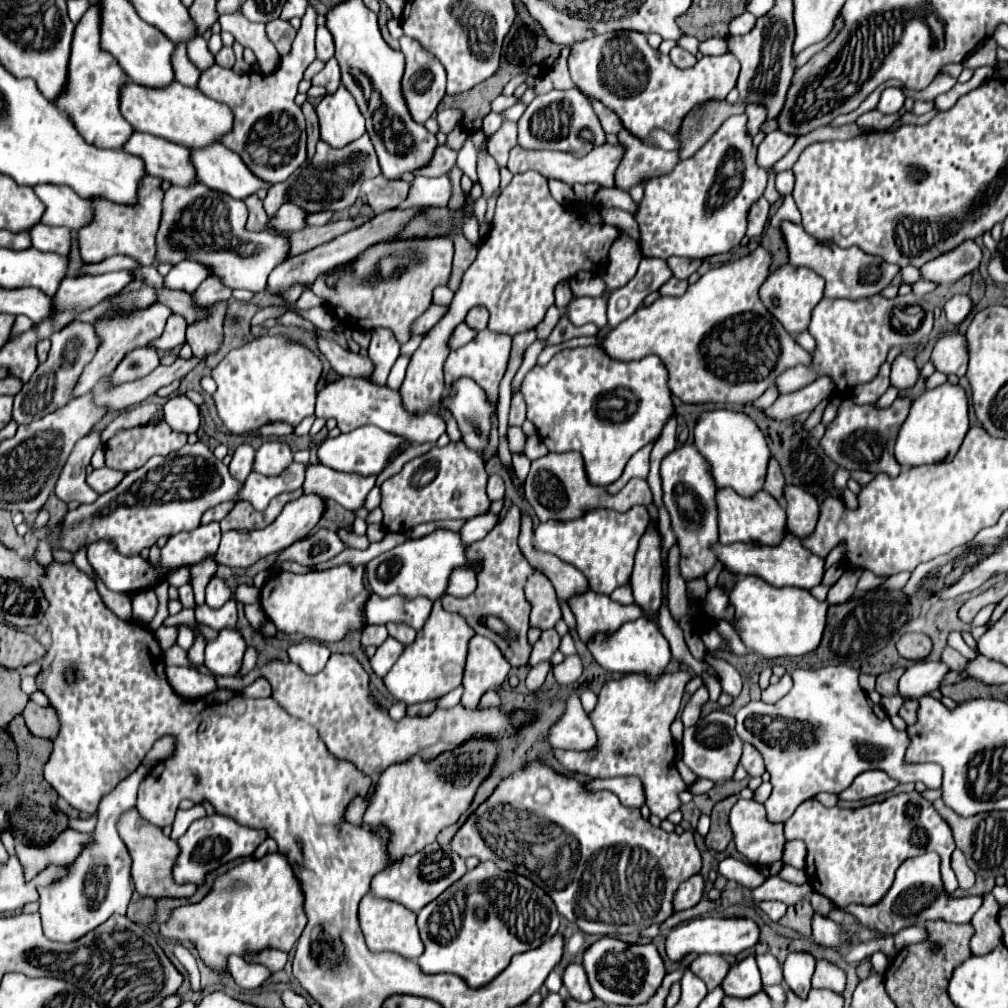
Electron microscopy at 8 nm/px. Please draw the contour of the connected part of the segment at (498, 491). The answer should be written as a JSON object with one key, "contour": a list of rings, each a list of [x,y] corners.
{"contour":[[[491,475],[488,478],[486,492],[488,498],[494,502],[494,500],[500,500],[505,496],[504,480],[499,475]]]}

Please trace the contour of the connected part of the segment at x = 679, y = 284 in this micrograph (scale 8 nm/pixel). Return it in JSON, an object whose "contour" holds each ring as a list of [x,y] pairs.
{"contour":[[[670,278],[662,288],[660,288],[660,296],[682,296],[688,290],[688,282],[686,280],[678,280],[678,278]]]}

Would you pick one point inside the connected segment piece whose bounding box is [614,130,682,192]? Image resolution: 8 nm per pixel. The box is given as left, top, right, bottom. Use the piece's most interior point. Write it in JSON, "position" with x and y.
{"position":[640,163]}

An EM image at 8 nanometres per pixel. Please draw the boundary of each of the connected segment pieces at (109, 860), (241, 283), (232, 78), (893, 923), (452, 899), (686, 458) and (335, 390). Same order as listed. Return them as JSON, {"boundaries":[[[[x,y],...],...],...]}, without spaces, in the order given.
{"boundaries":[[[[154,764],[138,766],[134,774],[130,774],[124,782],[120,782],[110,794],[106,794],[98,806],[96,820],[98,826],[94,830],[94,844],[90,844],[82,856],[72,864],[70,874],[46,888],[38,888],[40,892],[40,916],[44,934],[56,942],[76,942],[102,922],[106,922],[112,914],[126,914],[132,888],[130,888],[130,854],[124,842],[118,836],[116,822],[124,810],[136,808],[140,782],[150,774]]],[[[196,184],[192,188],[170,186],[162,202],[154,266],[174,266],[182,260],[204,262],[204,266],[212,266],[212,274],[220,274],[220,282],[224,282],[230,290],[246,288],[250,292],[262,292],[270,272],[288,256],[288,242],[272,234],[248,232],[246,218],[246,204],[230,198],[228,194],[210,190],[204,184]]],[[[308,6],[298,28],[298,36],[292,44],[292,52],[282,56],[280,68],[274,74],[264,76],[250,72],[236,76],[232,70],[214,64],[202,72],[198,82],[200,92],[230,106],[234,112],[234,130],[222,138],[222,144],[234,150],[258,178],[264,178],[270,184],[288,180],[290,174],[306,162],[306,122],[301,107],[296,106],[295,98],[304,70],[316,60],[316,18],[318,12],[314,6]]],[[[924,854],[916,858],[908,858],[896,872],[894,886],[890,892],[874,906],[850,906],[846,912],[852,912],[862,926],[882,932],[882,934],[896,934],[902,928],[922,924],[926,920],[946,920],[956,924],[966,924],[972,920],[976,910],[982,906],[982,896],[966,896],[966,898],[952,898],[944,894],[944,886],[940,880],[940,856],[938,854]]],[[[480,862],[420,910],[418,928],[424,942],[424,954],[418,958],[420,970],[424,974],[456,974],[472,988],[492,982],[514,954],[538,948],[558,932],[560,914],[552,898],[544,898],[548,918],[526,922],[524,910],[520,910],[520,898],[526,896],[546,896],[546,892],[524,876],[504,872],[492,862]]],[[[684,444],[662,460],[660,478],[664,508],[670,514],[672,530],[676,534],[676,546],[680,548],[680,576],[686,582],[706,578],[706,574],[716,564],[716,554],[712,554],[712,542],[718,542],[718,486],[716,482],[712,482],[712,474],[708,474],[708,462],[700,458],[700,452],[692,444]]],[[[338,378],[336,382],[328,384],[322,392],[318,392],[316,416],[336,418],[342,432],[352,432],[360,426],[378,426],[390,434],[404,436],[406,440],[418,444],[436,444],[436,440],[446,432],[446,422],[440,416],[432,412],[422,416],[410,414],[402,408],[398,392],[390,390],[388,386],[374,386],[370,380],[364,378]]]]}

